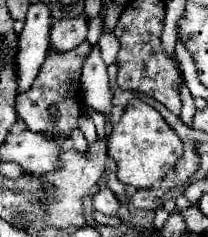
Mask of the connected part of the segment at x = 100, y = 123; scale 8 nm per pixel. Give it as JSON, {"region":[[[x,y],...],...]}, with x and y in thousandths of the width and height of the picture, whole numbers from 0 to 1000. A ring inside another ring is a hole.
{"region":[[[413,456],[409,464],[413,464],[413,485],[428,489],[452,511],[466,570],[476,578],[514,574],[510,506],[505,506],[500,489],[428,456]]]}

